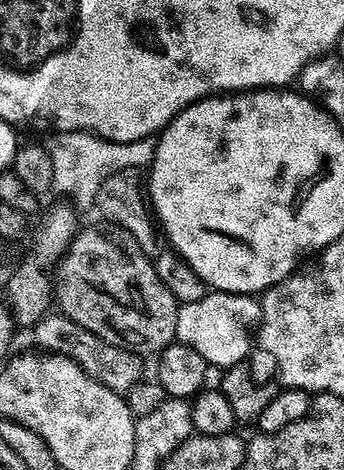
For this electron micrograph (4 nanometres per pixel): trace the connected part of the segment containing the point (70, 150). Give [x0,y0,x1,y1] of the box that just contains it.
[44,131,156,209]

